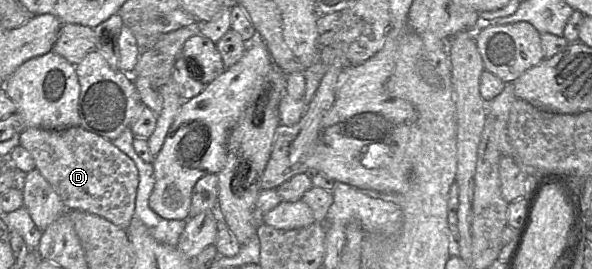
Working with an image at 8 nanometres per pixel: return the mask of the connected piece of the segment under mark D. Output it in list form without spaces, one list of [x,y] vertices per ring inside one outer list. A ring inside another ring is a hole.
[[[81,125],[60,130],[33,127],[20,133],[19,145],[31,154],[35,169],[52,186],[67,210],[82,210],[98,215],[126,231],[134,216],[139,175],[134,162],[111,141]]]

